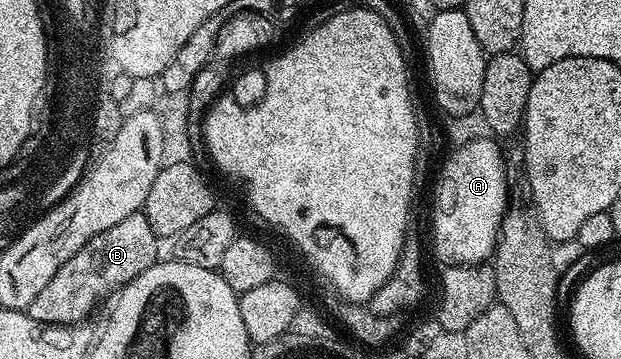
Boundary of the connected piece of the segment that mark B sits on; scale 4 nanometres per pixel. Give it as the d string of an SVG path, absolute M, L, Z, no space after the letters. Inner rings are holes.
M143 212L122 219L122 223L114 223L114 227L94 235L94 239L90 239L82 251L58 267L58 275L54 275L54 279L42 287L38 299L28 305L26 312L45 325L75 325L83 322L107 293L115 294L142 275L142 271L156 264L156 244L157 235L151 230Z

